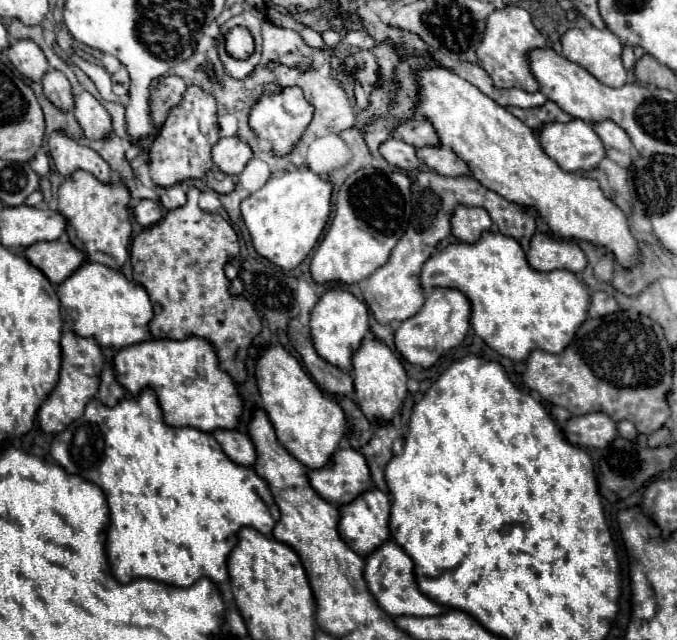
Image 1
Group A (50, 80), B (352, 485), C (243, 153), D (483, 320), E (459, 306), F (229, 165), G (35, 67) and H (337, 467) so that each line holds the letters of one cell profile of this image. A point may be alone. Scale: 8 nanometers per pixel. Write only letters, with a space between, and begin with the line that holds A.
A
B H
C F
D
E
G

